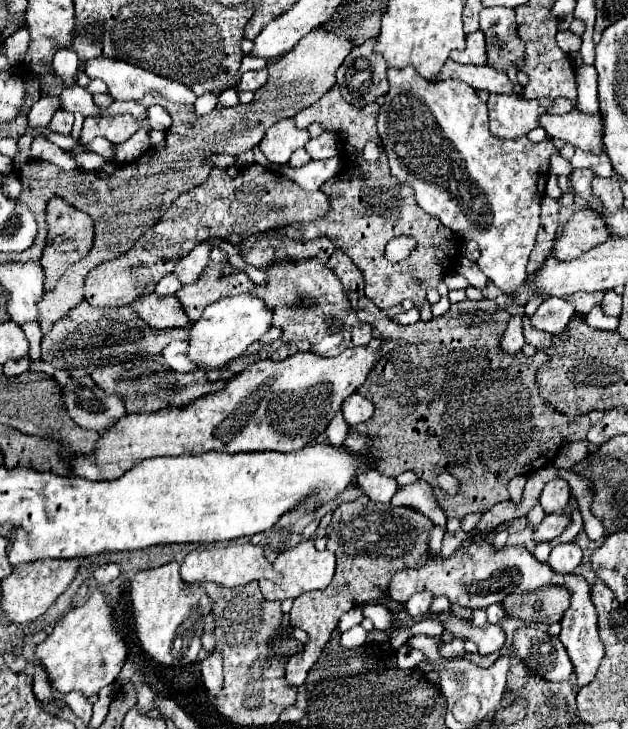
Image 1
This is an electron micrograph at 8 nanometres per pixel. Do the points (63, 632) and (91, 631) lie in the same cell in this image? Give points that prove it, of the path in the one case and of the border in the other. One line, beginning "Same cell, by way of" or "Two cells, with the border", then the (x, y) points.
Same cell, by way of (75, 639)

